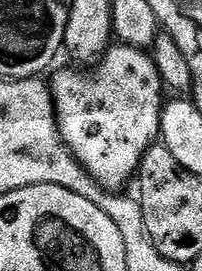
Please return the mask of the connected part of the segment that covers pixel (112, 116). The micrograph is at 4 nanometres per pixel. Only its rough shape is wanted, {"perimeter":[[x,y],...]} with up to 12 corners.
{"perimeter":[[114,44],[49,83],[74,159],[131,185],[162,133],[154,59]]}

